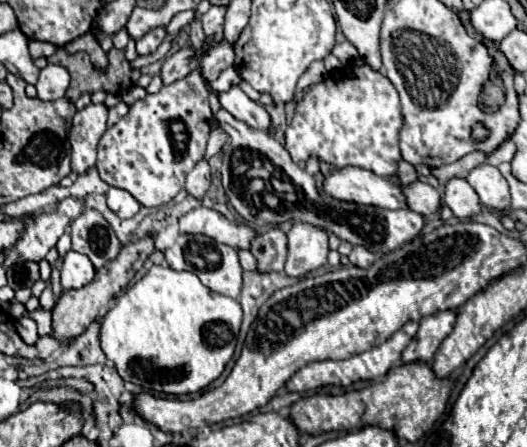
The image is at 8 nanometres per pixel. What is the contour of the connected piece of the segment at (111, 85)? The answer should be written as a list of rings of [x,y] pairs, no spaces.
[[[57,49],[51,57],[47,57],[47,61],[63,65],[69,71],[71,85],[65,97],[75,103],[81,93],[91,95],[95,91],[105,91],[105,93],[121,95],[137,83],[139,73],[129,71],[129,61],[125,59],[123,51],[111,49],[107,57],[109,57],[109,67],[105,71],[97,71],[89,61],[87,53],[67,55],[63,49]]]

